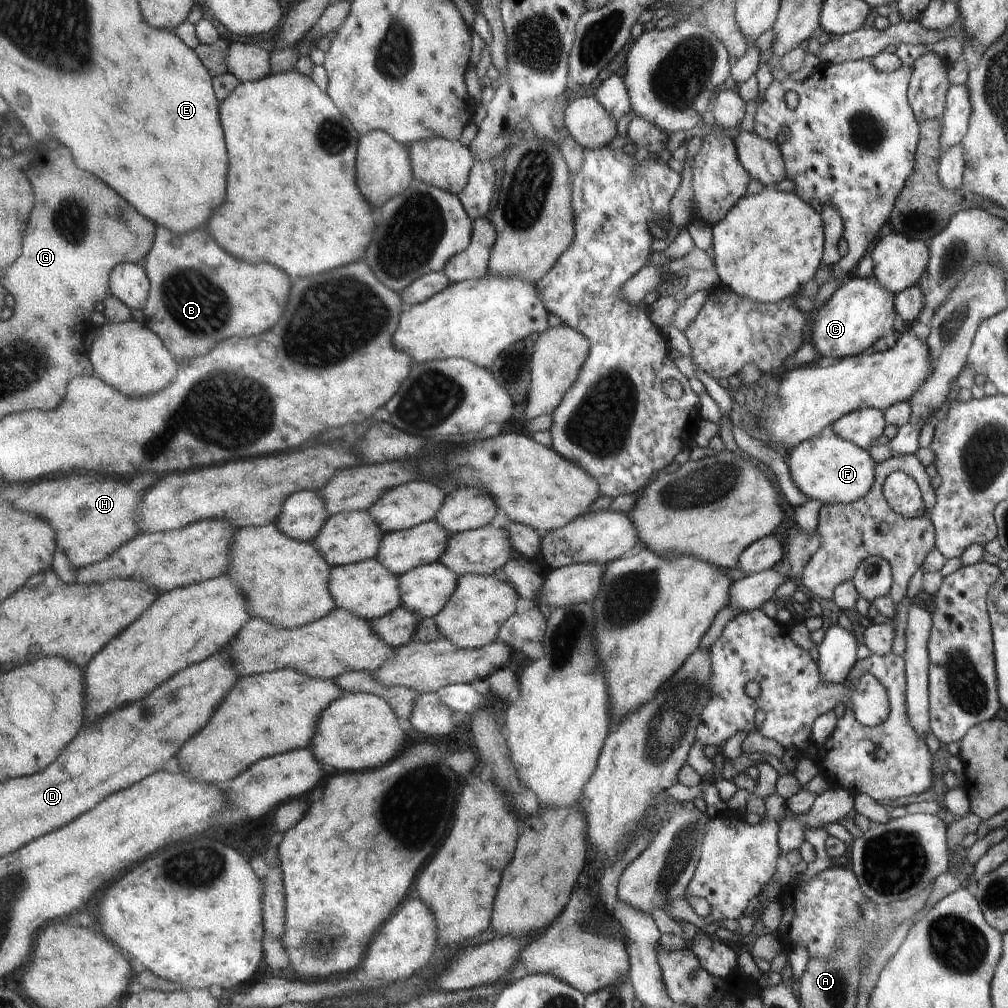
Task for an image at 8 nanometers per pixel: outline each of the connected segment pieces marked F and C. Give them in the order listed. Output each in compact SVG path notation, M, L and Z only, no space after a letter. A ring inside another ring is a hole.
M827 430L816 437L801 441L784 454L791 482L807 499L819 500L823 505L849 504L865 496L873 484L875 462L867 450L841 440Z
M854 274L841 282L834 293L820 306L818 314L813 316L811 341L813 350L820 358L849 358L863 352L869 352L871 345L885 334L898 333L898 324L917 319L923 310L923 296L919 286L910 286L899 294L891 294L877 286L877 280L857 278Z

